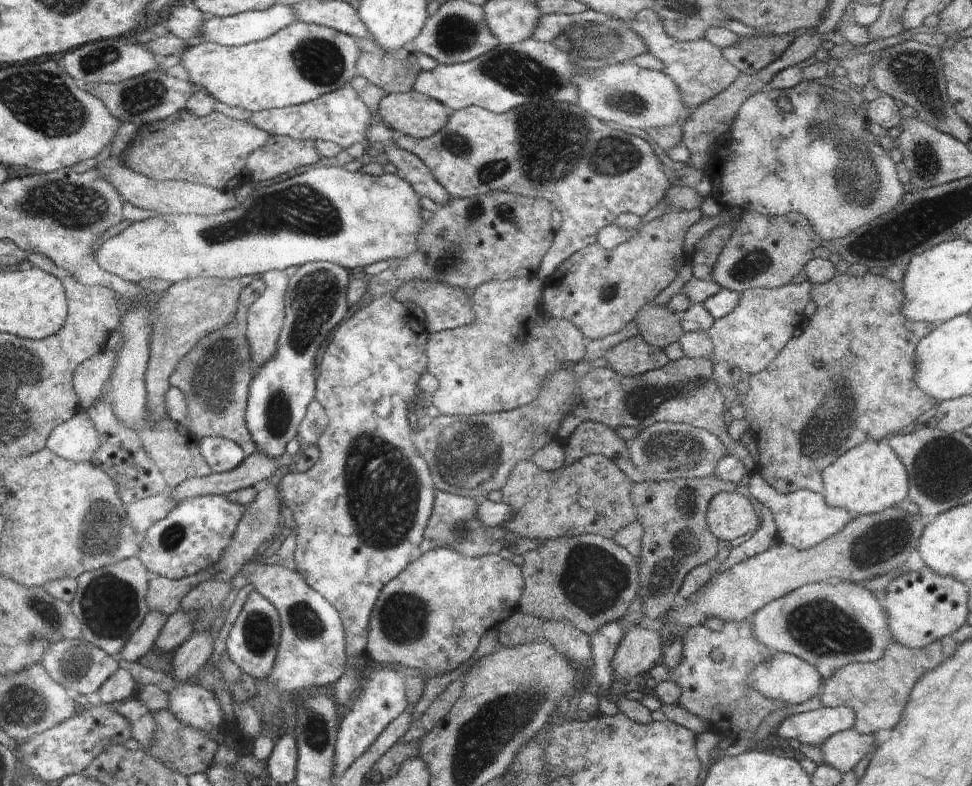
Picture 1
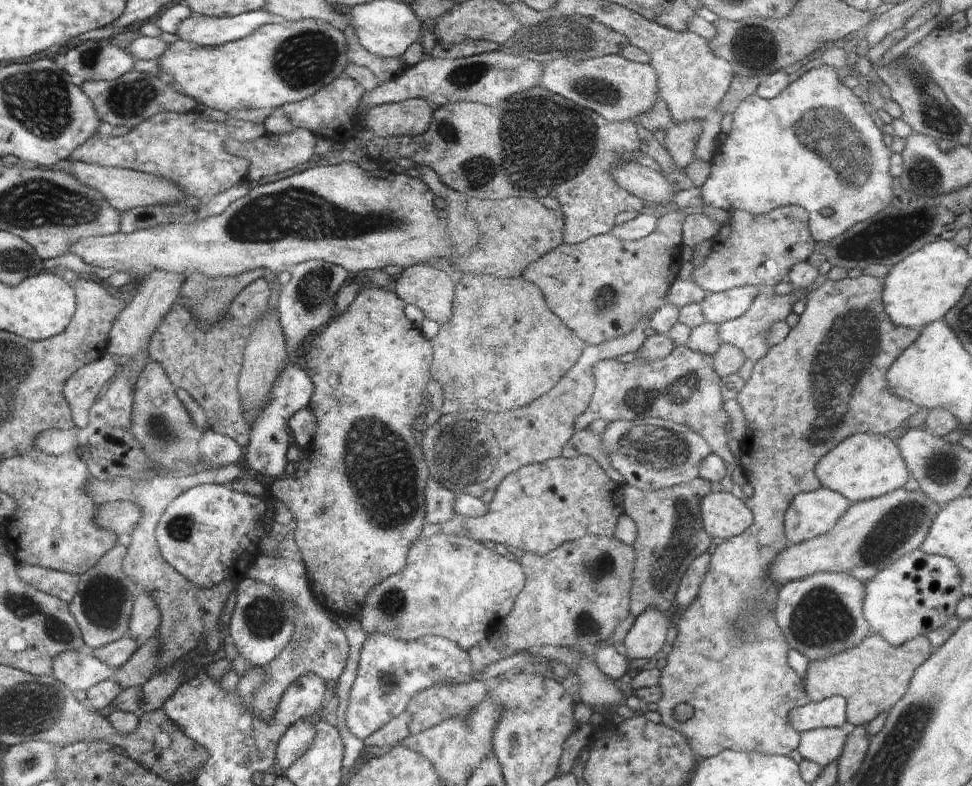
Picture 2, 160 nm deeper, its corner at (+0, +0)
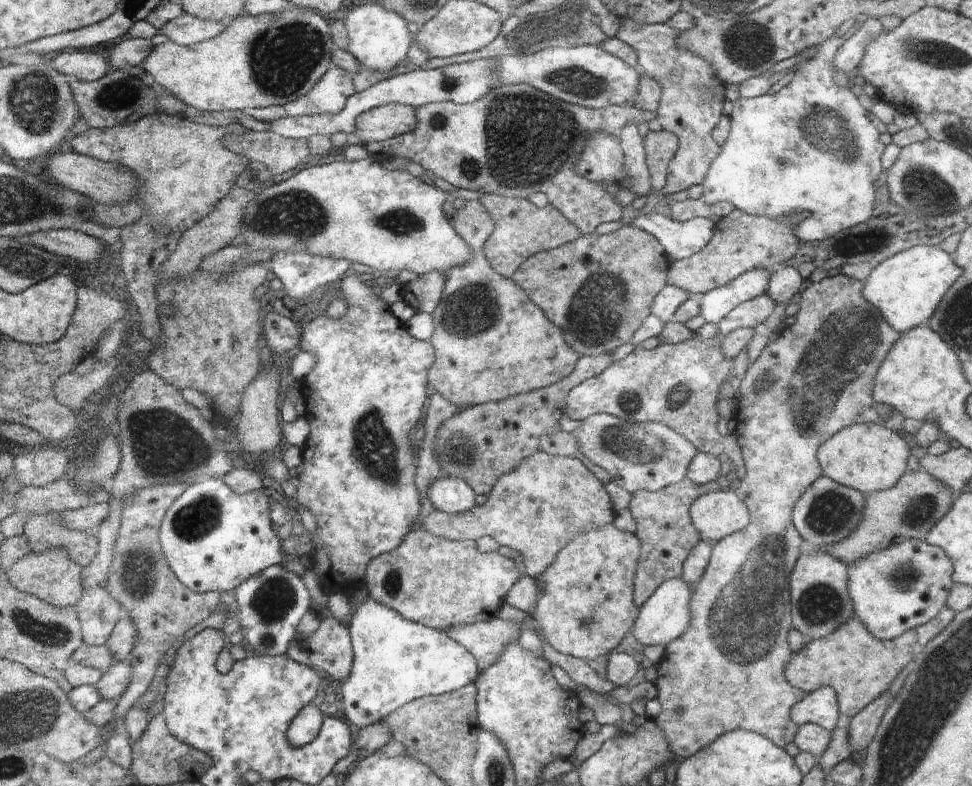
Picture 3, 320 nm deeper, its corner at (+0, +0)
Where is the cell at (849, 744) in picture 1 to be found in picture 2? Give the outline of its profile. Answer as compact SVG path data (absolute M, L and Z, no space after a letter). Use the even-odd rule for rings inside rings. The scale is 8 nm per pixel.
M826 727L801 732L798 752L804 760L814 761L821 767L838 760L842 754L851 727Z

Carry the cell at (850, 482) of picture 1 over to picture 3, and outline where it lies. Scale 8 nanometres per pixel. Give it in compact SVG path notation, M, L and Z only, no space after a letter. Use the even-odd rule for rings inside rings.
M858 423L844 427L822 443L817 458L821 471L828 478L868 495L893 487L908 471L906 466L912 452L901 433L879 424Z

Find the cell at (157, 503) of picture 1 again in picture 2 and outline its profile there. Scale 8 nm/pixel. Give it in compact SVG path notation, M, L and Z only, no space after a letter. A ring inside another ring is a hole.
M128 501L102 503L97 506L95 524L126 539L133 526L139 521L140 515L141 511L135 503Z

